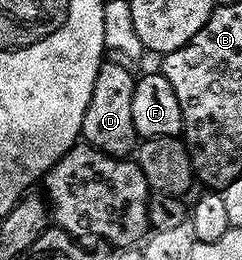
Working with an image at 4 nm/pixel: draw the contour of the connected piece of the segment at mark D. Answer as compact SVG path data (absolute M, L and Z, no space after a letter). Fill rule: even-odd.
M104 61L97 69L97 77L93 81L93 93L89 97L89 105L85 109L85 117L81 121L81 139L88 147L95 147L101 153L105 153L114 159L125 159L136 154L141 142L137 129L133 129L133 89L135 88L136 76L126 62L110 63Z

